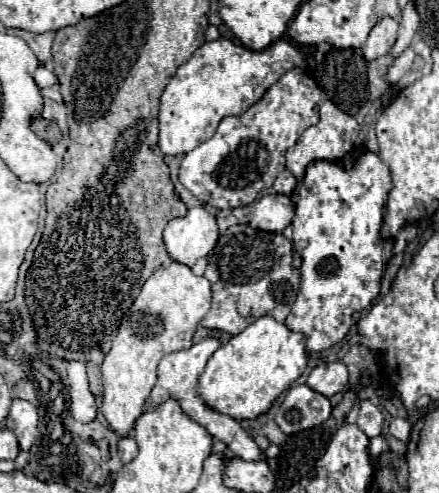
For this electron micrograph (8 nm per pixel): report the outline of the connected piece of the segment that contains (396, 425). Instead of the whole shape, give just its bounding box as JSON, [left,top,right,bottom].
[390,418,412,442]

